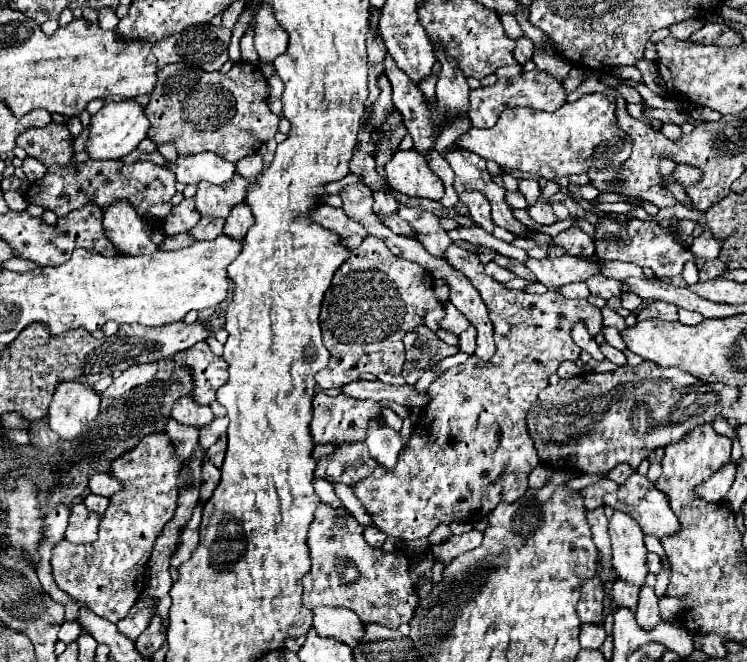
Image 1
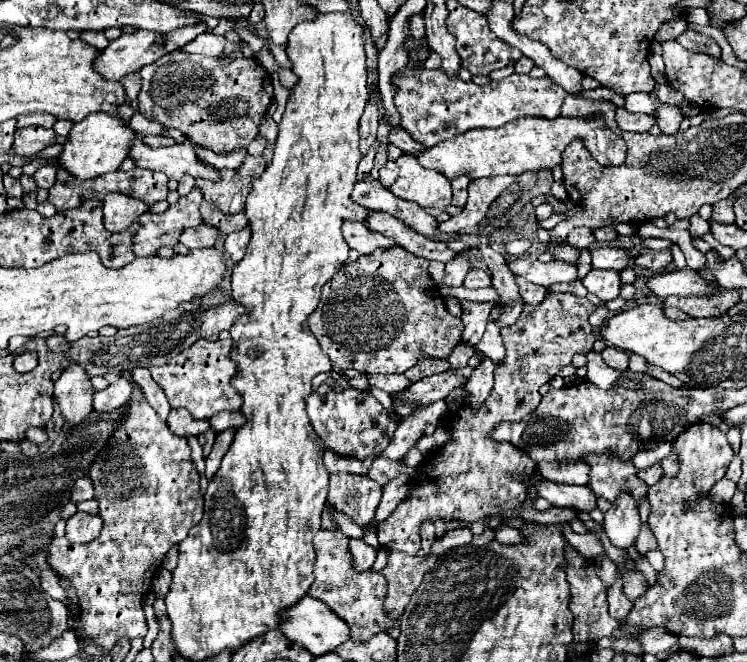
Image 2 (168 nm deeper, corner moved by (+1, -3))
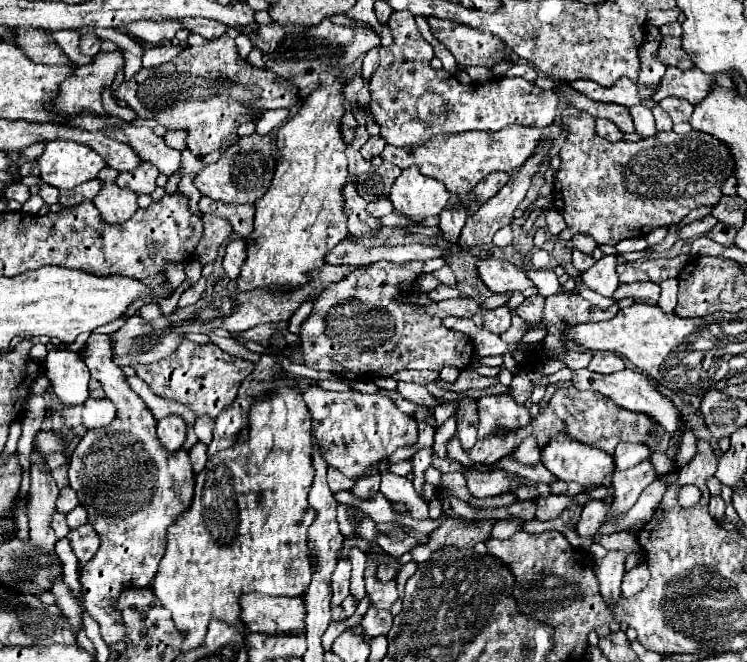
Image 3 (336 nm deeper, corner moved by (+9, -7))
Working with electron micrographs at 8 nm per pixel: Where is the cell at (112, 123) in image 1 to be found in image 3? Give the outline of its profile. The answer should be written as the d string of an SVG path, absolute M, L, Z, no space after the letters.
M54 140L46 144L38 166L40 178L46 184L58 190L72 190L74 186L96 178L106 162L84 144Z

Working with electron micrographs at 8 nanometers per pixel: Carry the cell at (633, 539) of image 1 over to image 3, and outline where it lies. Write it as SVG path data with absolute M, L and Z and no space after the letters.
M650 458L640 462L640 464L636 464L630 470L614 472L614 480L612 480L614 502L612 502L612 508L610 508L608 516L606 516L606 520L612 520L618 514L628 512L638 502L638 498L644 492L644 488L650 486L656 478L658 478L658 472L654 470Z

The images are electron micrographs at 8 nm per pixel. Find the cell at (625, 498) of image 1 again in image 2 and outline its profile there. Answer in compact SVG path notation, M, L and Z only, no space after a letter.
M608 452L584 456L584 462L590 464L590 488L596 496L606 498L614 504L620 492L630 492L636 502L644 500L648 486L638 478L638 468L632 462L620 462Z

